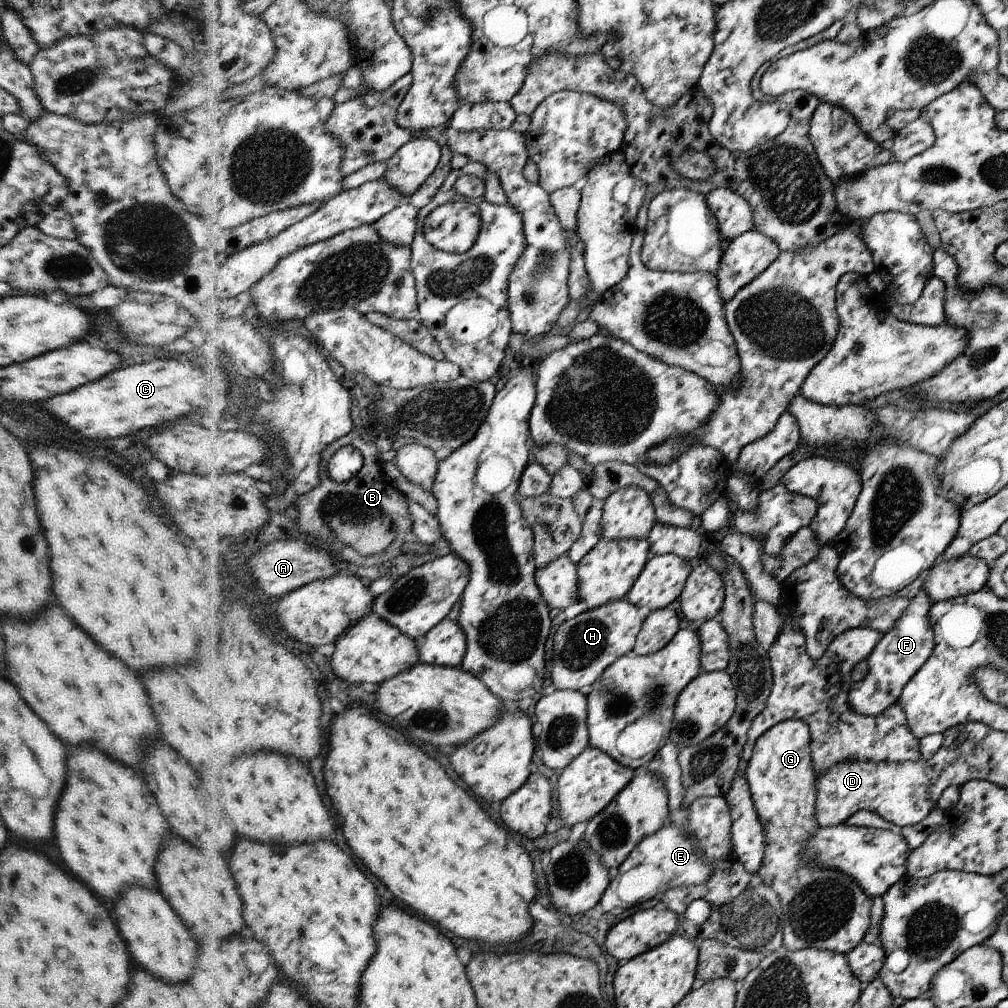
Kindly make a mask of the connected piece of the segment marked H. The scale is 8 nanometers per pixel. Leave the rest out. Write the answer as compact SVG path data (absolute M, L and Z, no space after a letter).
M626 598L605 604L603 607L572 612L555 635L552 655L552 680L556 689L581 691L635 647L636 635L643 628L639 608Z

